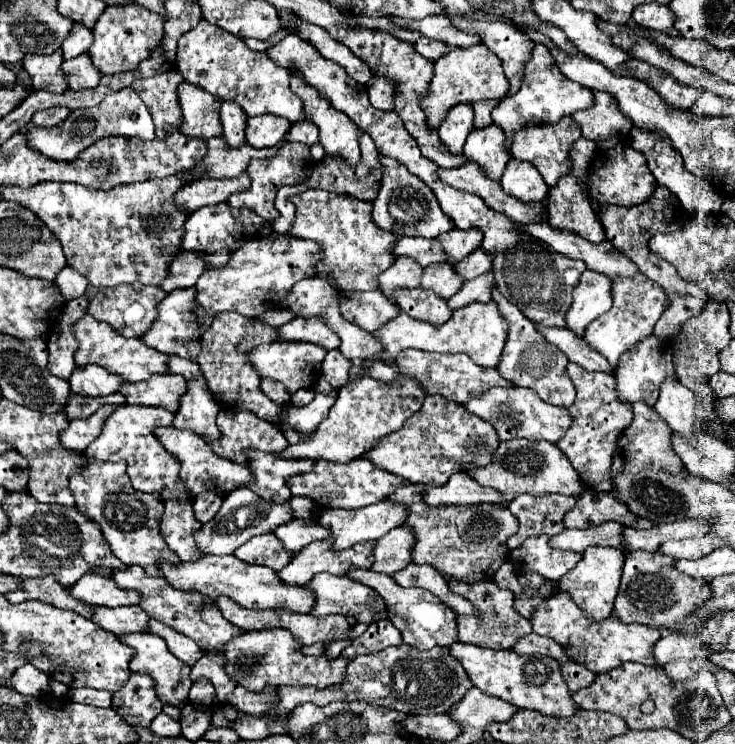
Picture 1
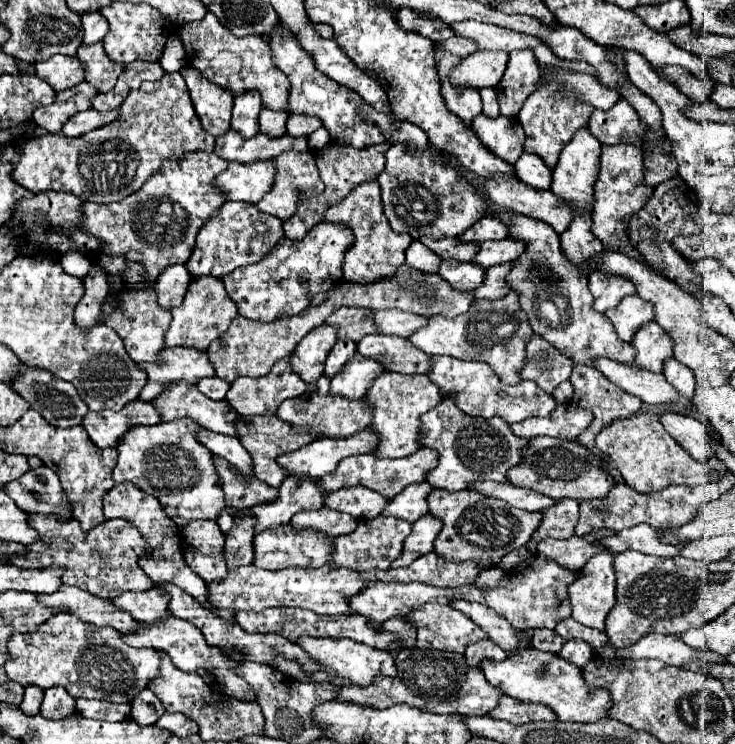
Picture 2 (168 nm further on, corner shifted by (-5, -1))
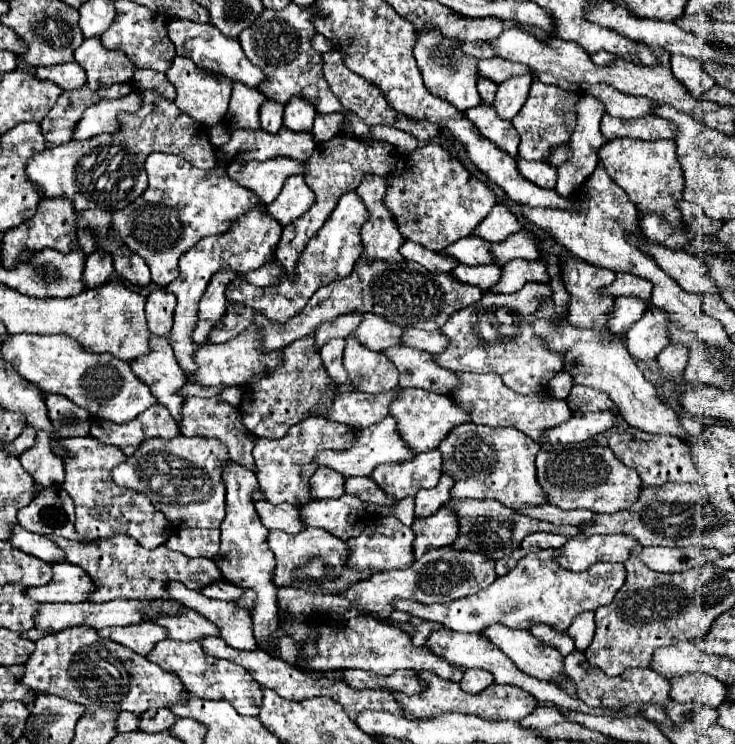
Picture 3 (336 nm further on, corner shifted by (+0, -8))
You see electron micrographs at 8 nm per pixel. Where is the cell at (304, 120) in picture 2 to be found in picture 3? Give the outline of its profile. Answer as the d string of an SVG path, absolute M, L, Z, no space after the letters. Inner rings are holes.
M294 96L284 108L284 126L294 132L310 132L316 116L316 108L308 100Z

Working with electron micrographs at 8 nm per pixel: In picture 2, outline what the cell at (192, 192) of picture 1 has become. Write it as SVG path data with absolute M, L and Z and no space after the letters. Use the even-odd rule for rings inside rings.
M257 161L253 165L229 163L229 167L215 177L215 187L225 195L227 201L257 203L263 193L273 185L273 163Z

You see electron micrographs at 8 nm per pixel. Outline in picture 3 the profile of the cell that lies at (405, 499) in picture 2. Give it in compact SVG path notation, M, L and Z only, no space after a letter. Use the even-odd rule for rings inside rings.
M446 472L442 474L438 486L430 490L420 490L416 494L416 516L432 516L450 500L450 488L454 486L454 478Z

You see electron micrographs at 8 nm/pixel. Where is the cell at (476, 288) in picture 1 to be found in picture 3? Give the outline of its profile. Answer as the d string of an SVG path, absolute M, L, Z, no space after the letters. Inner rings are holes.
M542 258L534 262L510 260L508 264L502 266L502 278L492 290L500 294L512 294L520 290L526 282L548 282L548 280L550 280L548 262L544 262Z

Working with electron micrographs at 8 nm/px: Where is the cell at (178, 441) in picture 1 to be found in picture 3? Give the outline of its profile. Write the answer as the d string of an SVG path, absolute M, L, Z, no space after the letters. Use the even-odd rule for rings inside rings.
M266 500L256 502L256 512L260 514L262 524L268 530L282 530L288 534L300 534L306 530L306 524L300 518L300 508L292 504L268 504Z

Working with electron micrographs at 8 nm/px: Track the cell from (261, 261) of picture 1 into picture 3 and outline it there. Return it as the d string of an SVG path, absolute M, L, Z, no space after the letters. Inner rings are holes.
M352 190L348 194L344 194L334 212L328 216L328 220L324 222L324 226L318 230L318 234L308 242L302 260L298 260L296 266L296 278L292 274L286 274L284 280L280 280L278 286L274 288L256 288L248 282L244 282L242 278L232 280L232 284L228 284L226 288L226 298L230 302L238 302L244 306L252 306L256 310L260 310L264 316L268 316L270 320L276 322L286 322L292 316L296 316L306 302L310 300L310 296L324 284L330 284L334 280L342 280L344 276L348 276L356 264L356 260L364 254L364 244L360 238L360 228L364 226L364 222L368 220L368 210L362 202L362 198Z

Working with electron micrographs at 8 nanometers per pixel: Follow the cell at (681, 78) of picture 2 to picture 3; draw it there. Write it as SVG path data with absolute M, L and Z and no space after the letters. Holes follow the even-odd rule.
M674 54L670 66L674 76L692 92L694 98L702 98L704 92L716 84L716 80L708 72L704 72L702 64L696 58Z

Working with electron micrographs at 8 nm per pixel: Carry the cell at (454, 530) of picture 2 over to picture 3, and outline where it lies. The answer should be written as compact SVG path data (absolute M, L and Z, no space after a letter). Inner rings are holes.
M450 500L446 506L452 508L460 520L460 534L452 546L460 548L460 550L480 552L480 554L488 556L490 560L500 560L506 554L512 554L520 546L520 542L528 534L534 534L534 532L552 532L552 534L562 534L568 538L584 538L584 534L578 526L556 526L550 522L542 522L542 520L524 516L516 510L504 508L496 500Z

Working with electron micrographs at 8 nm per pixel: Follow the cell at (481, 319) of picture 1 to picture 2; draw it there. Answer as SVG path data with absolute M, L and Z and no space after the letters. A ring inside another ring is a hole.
M511 291L497 301L473 303L469 313L455 319L433 315L427 319L427 325L419 327L407 339L427 355L449 355L455 359L485 361L493 367L495 373L503 375L505 383L517 383L521 381L517 371L523 367L525 361L523 345L525 341L529 341L529 333L533 333L533 329L525 313L521 313L521 307L517 305L517 295Z

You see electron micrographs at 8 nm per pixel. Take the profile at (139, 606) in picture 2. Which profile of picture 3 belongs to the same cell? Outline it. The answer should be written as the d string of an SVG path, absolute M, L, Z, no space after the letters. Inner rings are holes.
M188 610L184 616L176 616L176 620L154 620L156 624L168 628L168 634L172 640L182 640L182 642L194 642L202 640L206 636L220 636L220 630L206 620L204 616Z

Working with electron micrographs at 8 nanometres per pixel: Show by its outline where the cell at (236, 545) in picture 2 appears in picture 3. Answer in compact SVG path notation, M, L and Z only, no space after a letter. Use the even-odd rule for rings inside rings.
M232 462L224 468L224 484L226 484L226 518L220 526L222 546L214 560L216 560L216 566L222 570L222 576L230 584L236 584L240 588L250 588L256 592L256 602L250 610L254 638L260 648L272 650L272 648L276 648L274 630L280 624L278 598L276 598L278 588L272 580L276 562L274 562L272 550L268 548L268 530L262 526L262 522L252 506L252 500L250 500L252 492L258 490L258 480L256 480L254 472Z

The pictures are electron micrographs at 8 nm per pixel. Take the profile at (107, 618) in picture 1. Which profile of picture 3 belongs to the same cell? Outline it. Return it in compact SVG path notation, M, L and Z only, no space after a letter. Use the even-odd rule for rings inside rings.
M162 640L156 648L146 656L150 662L158 664L166 672L174 672L186 690L190 690L198 698L206 700L226 700L230 702L240 716L258 716L262 706L262 688L252 680L252 676L238 664L230 660L220 660L204 652L200 642L176 642L176 640Z

